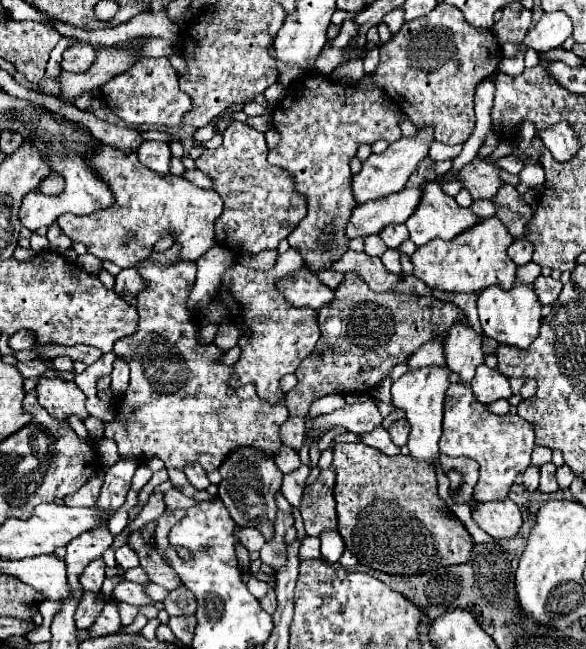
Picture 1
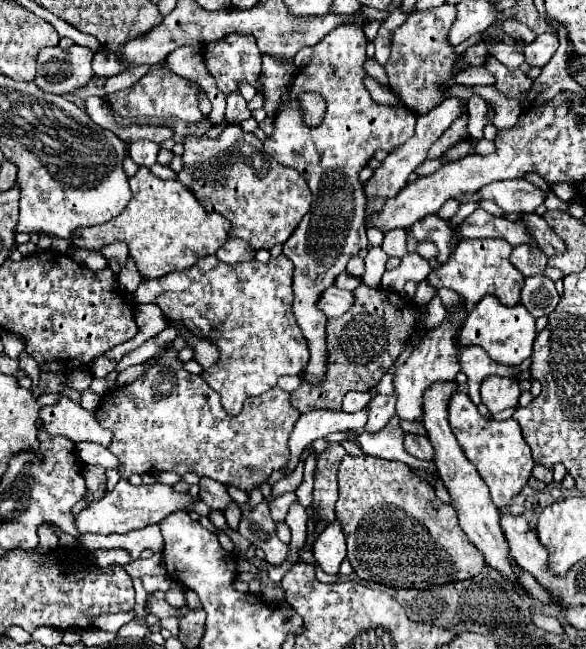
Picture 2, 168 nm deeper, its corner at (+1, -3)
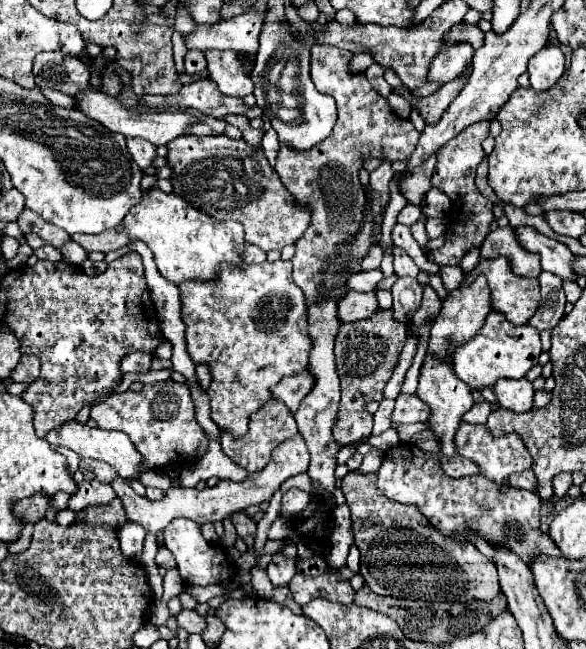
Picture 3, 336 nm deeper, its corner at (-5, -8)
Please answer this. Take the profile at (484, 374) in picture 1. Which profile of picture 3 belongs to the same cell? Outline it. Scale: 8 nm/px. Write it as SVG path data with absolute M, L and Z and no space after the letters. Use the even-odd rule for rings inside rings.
M497 380L493 384L493 392L501 408L511 412L527 412L533 406L533 386L529 380Z

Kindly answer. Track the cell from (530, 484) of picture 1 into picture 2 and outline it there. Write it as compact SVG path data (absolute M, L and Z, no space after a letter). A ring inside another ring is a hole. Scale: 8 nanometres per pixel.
M535 465L535 467L533 467L533 475L535 475L539 481L547 483L547 485L551 485L551 483L553 483L553 467Z

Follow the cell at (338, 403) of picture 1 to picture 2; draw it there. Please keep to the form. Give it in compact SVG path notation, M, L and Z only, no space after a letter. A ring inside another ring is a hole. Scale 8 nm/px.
M315 409L309 413L303 413L297 419L297 427L293 429L289 437L289 463L285 471L295 471L297 457L303 453L307 445L311 445L315 439L323 439L329 433L347 431L347 429L361 429L367 425L367 411L361 409L357 413L345 413L345 411L327 411L327 409Z

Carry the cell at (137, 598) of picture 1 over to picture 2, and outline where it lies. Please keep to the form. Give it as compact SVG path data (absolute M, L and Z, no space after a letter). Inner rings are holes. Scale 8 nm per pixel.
M149 595L147 603L149 603L151 613L157 615L159 619L165 619L165 617L179 617L179 611L177 611L175 607L171 607L165 599L155 599L153 595Z

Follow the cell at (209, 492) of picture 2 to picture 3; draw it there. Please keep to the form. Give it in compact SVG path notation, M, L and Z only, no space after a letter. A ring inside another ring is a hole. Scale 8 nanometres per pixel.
M233 512L233 514L229 514L227 518L233 522L233 526L237 528L237 534L239 534L241 538L245 538L247 532L255 536L255 524L253 524L253 520L251 520L245 512Z

